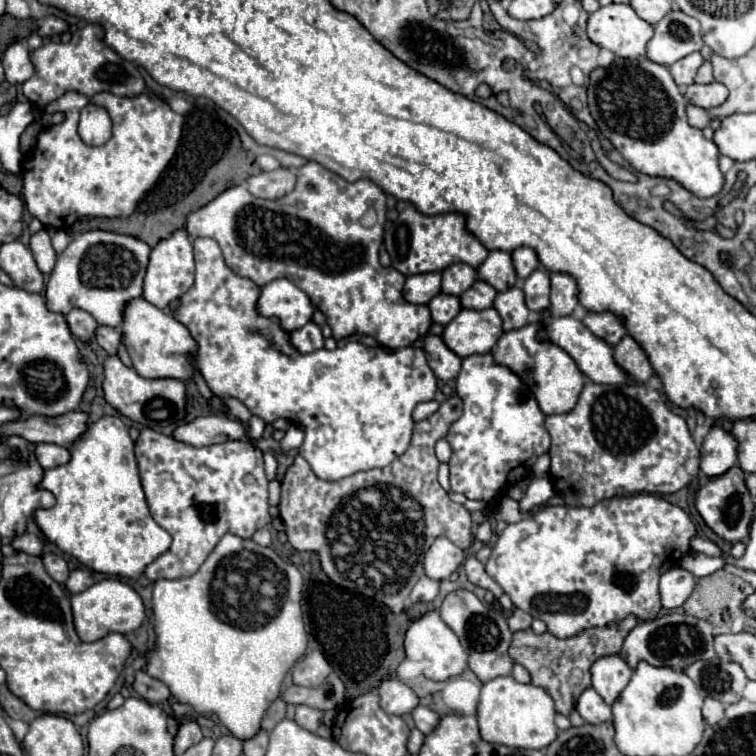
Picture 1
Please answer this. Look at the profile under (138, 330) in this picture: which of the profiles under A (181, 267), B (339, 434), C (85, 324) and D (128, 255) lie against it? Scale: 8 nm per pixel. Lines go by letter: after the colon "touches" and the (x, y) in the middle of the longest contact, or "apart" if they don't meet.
A: touches (153, 304)
B: touches (190, 336)
C: apart
D: touches (125, 308)

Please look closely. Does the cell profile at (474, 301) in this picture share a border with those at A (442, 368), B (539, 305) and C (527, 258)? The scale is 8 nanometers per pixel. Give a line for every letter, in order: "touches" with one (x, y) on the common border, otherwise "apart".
A: apart
B: apart
C: apart

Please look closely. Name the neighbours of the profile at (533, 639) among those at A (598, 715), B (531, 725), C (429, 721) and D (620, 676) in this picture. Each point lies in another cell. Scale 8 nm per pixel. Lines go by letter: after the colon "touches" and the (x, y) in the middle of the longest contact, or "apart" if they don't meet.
A: touches (578, 697)
B: touches (547, 693)
C: apart
D: touches (594, 661)

